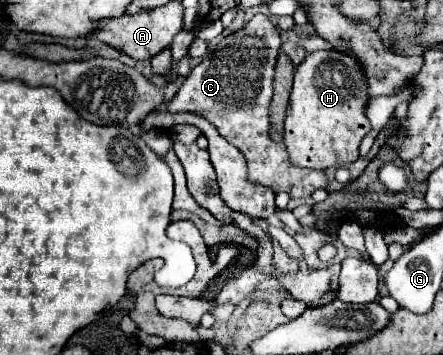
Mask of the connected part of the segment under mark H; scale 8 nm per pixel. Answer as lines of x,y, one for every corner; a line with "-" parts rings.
314,51
296,67
284,121
284,145
296,167
328,169
358,159
360,141
370,133
364,113
368,93
364,91
366,79
362,75
356,59
338,51

